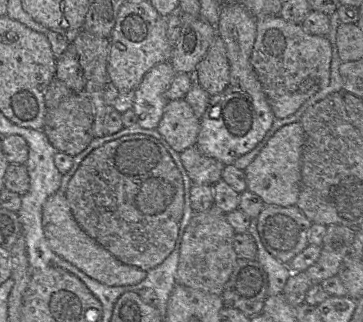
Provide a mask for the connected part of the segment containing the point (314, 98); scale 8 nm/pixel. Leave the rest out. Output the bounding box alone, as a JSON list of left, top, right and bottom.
[262,41,343,144]

